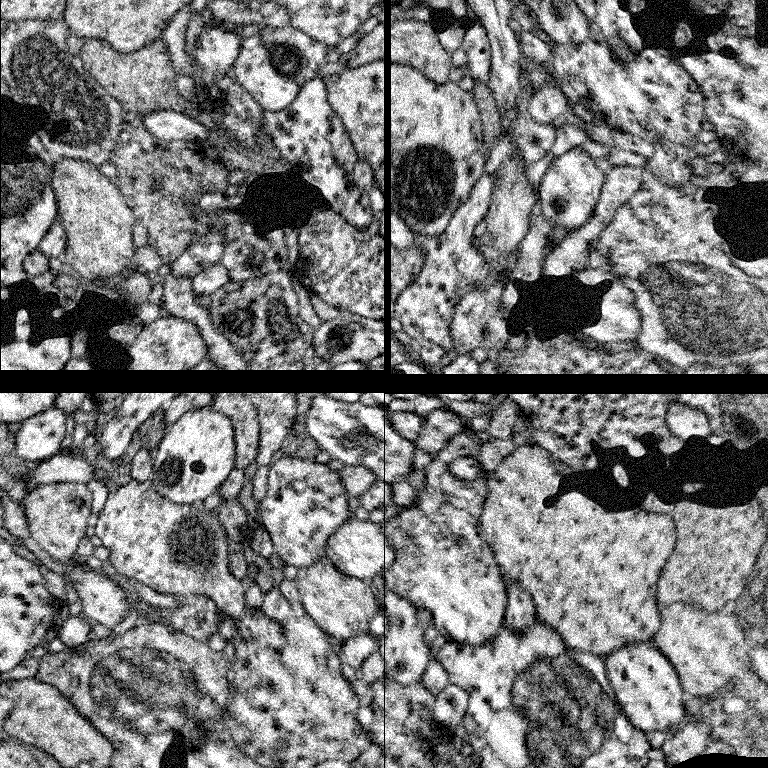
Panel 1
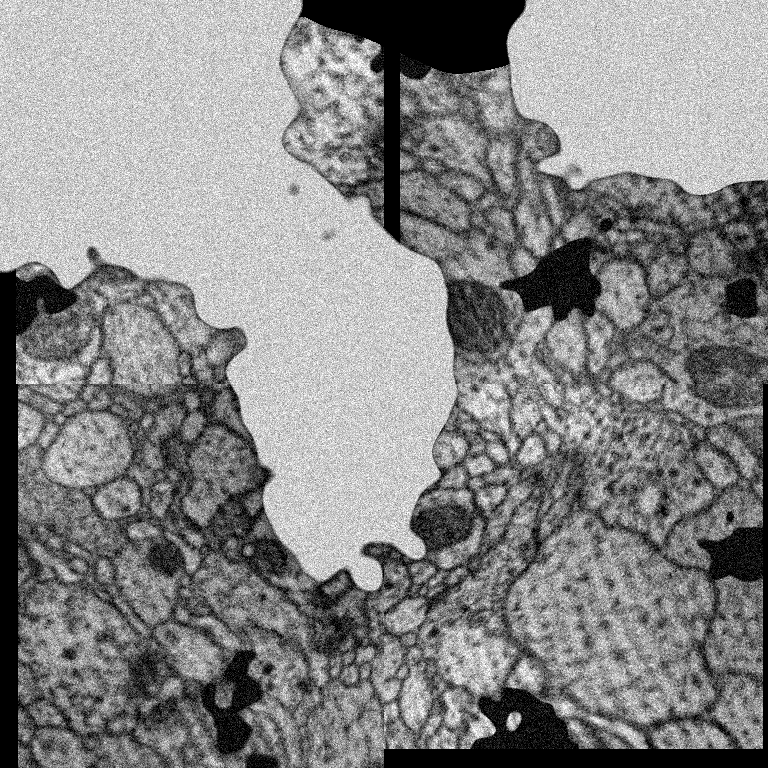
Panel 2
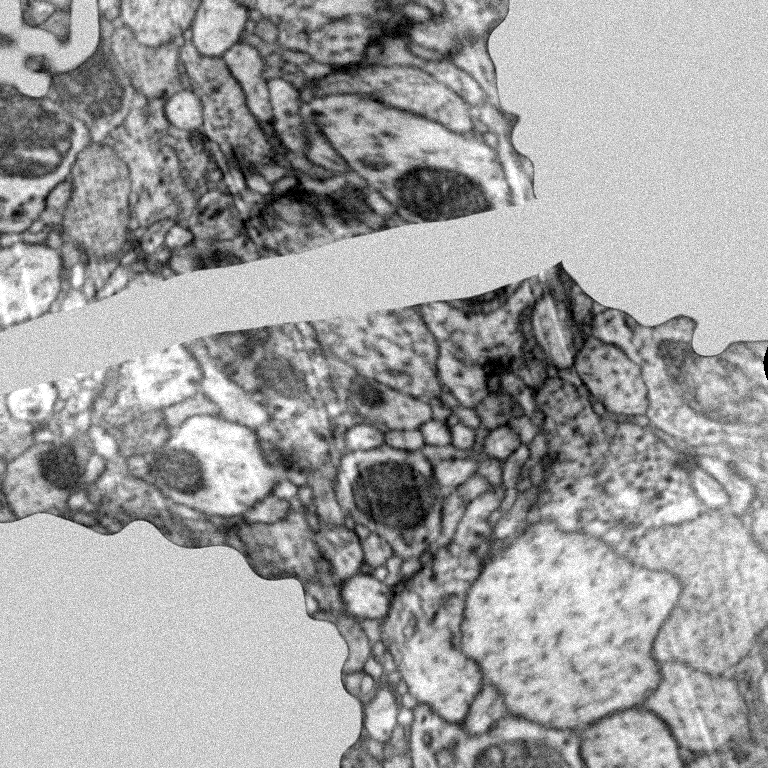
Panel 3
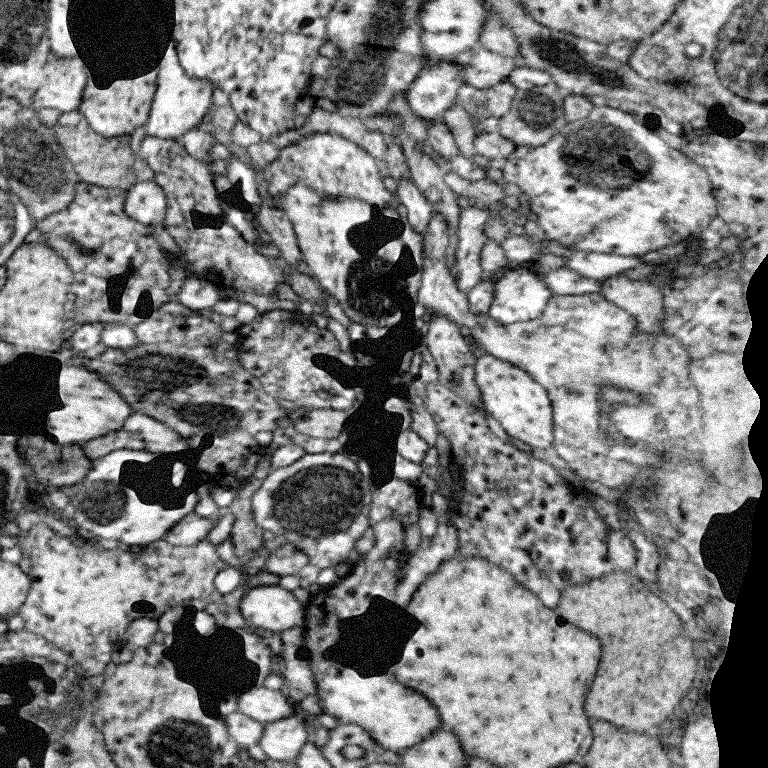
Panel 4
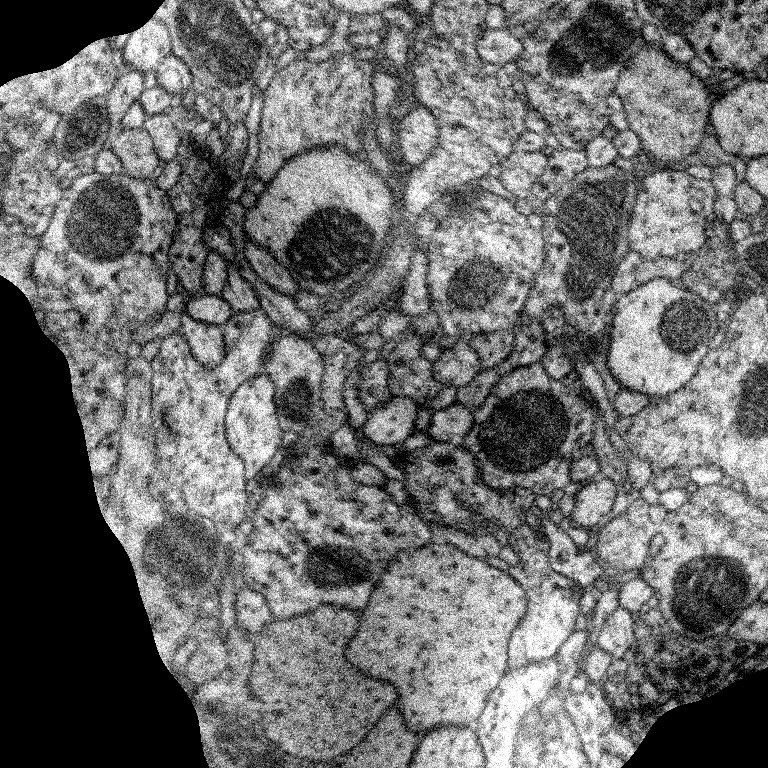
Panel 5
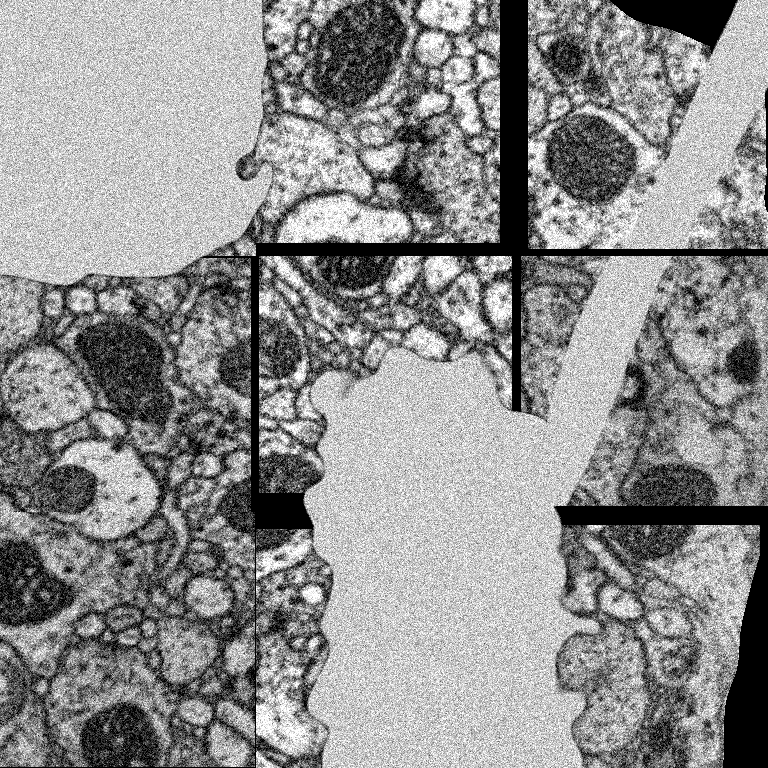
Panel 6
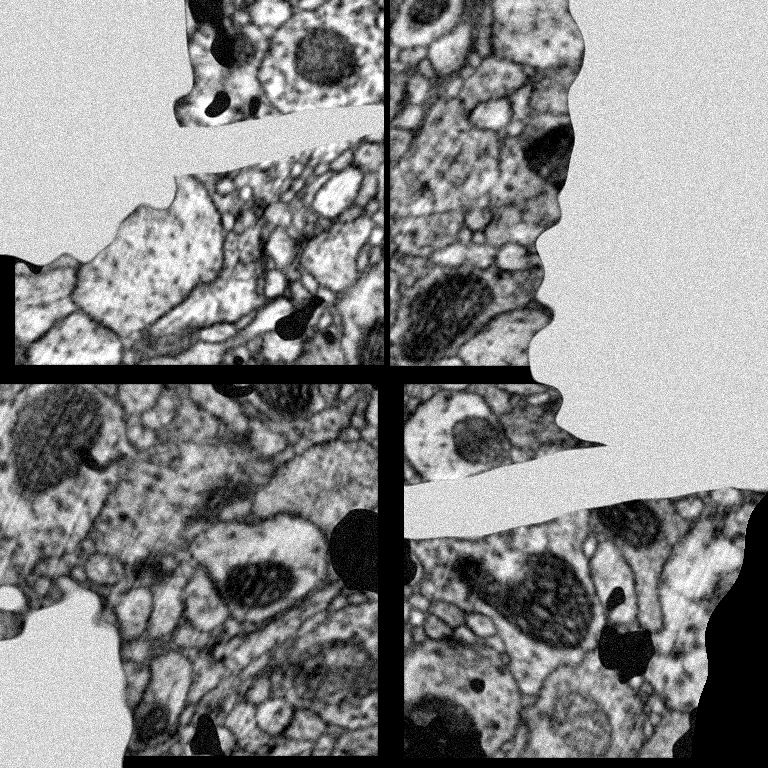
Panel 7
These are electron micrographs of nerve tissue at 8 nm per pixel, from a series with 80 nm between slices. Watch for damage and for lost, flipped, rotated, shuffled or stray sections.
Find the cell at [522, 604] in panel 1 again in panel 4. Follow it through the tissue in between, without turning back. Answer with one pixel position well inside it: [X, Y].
[437, 757]

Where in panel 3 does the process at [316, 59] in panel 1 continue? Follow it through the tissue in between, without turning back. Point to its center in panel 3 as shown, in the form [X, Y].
[244, 62]

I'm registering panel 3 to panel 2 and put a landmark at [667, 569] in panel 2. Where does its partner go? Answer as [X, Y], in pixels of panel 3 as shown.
[637, 568]

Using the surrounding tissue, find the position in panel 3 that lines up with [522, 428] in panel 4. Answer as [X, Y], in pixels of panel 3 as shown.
[618, 404]

